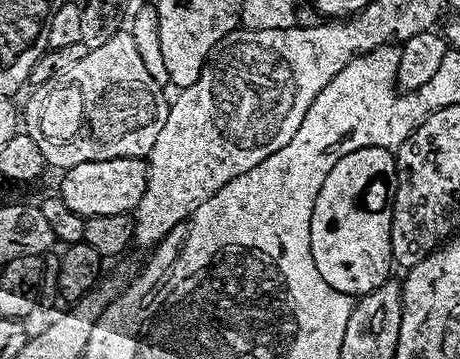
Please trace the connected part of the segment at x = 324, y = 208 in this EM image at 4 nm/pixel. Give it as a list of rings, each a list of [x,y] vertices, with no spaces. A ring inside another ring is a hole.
[[[361,148],[340,158],[340,162],[328,170],[328,178],[324,178],[324,186],[320,186],[320,194],[312,210],[310,245],[316,270],[320,270],[320,278],[324,278],[332,290],[340,290],[351,298],[366,296],[386,283],[391,275],[390,227],[397,185],[398,161],[389,148]]]

